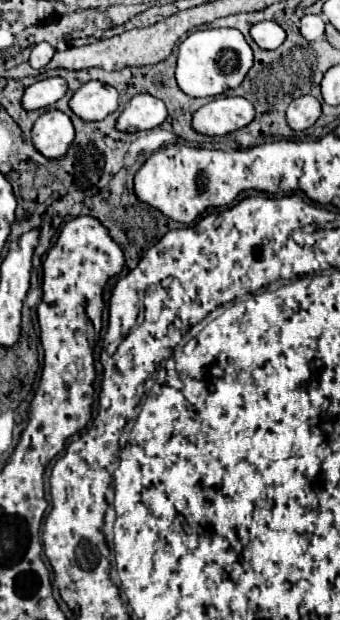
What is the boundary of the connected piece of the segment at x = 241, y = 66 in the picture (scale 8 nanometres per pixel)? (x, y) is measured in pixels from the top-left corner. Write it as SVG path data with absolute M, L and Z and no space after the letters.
M205 28L189 34L179 46L175 78L179 88L193 98L217 96L237 88L253 64L253 50L235 28Z

